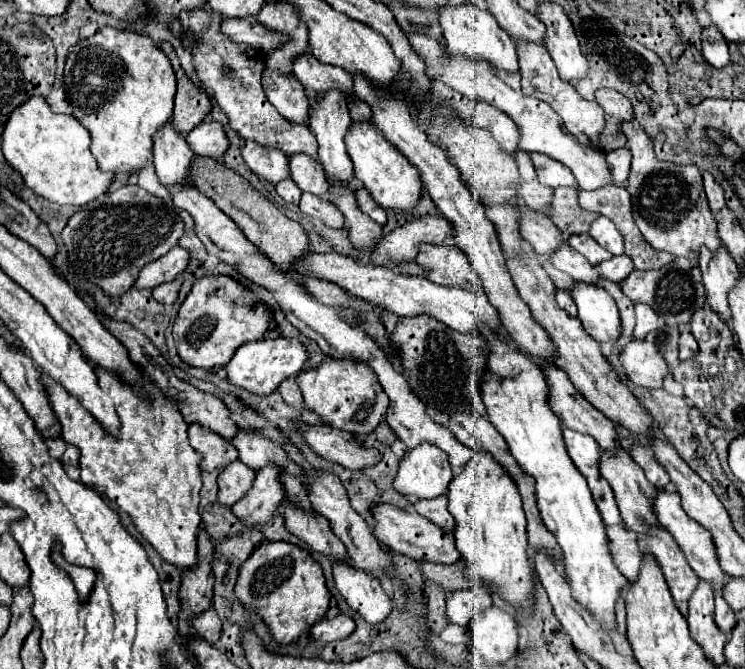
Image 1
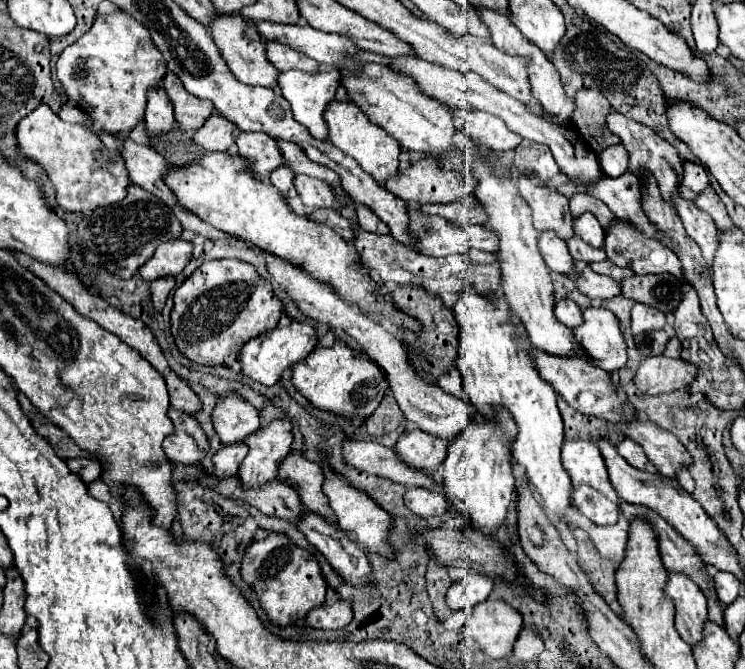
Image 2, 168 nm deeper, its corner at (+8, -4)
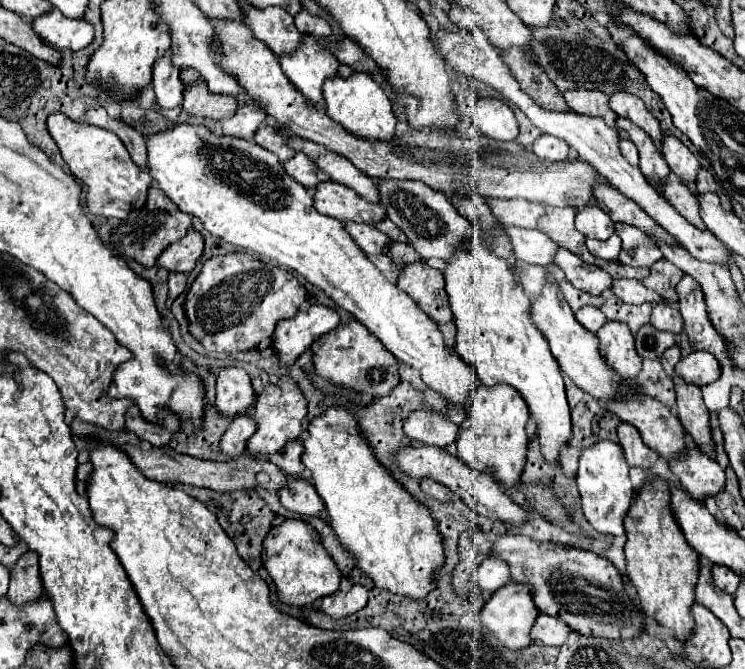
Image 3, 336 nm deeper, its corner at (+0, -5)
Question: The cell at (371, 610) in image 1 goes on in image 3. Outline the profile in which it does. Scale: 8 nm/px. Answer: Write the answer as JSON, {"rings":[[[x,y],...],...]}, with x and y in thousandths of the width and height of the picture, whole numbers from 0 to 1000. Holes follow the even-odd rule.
{"rings":[[[387,712],[387,726],[381,726],[373,741],[381,759],[403,771],[435,771],[435,750],[413,714]]]}

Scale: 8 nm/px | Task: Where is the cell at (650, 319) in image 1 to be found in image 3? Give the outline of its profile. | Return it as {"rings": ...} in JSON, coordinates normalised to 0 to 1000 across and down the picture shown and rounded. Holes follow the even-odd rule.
{"rings":[[[881,454],[875,460],[872,484],[883,493],[894,493],[894,496],[902,496],[902,499],[913,499],[918,493],[915,469],[910,466],[910,460],[905,460],[899,454]]]}

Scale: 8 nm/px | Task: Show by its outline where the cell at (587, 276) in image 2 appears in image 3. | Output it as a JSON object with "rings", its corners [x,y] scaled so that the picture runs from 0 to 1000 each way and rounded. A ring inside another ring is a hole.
{"rings":[[[824,419],[821,425],[821,436],[843,451],[843,454],[864,454],[864,451],[878,451],[878,454],[889,454],[891,445],[886,445],[881,436],[870,433],[859,419]]]}

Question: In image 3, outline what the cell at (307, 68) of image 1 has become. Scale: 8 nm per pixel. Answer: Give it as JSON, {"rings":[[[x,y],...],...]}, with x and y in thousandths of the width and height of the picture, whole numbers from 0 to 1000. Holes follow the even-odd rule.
{"rings":[[[341,9],[328,12],[328,36],[349,57],[370,84],[387,81],[400,69],[403,48],[395,39],[395,27],[373,9],[362,9],[354,15],[344,15]]]}

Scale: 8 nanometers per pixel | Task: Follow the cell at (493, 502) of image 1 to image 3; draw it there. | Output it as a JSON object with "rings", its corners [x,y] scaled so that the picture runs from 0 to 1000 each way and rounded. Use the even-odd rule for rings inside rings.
{"rings":[[[642,574],[628,607],[631,619],[626,625],[626,646],[612,658],[615,685],[636,703],[663,703],[671,729],[685,732],[698,717],[706,694],[709,604],[682,574],[666,574],[660,580]]]}

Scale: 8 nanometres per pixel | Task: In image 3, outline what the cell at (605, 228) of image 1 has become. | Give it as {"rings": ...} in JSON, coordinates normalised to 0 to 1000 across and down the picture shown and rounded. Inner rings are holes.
{"rings":[[[784,308],[773,320],[773,344],[779,344],[787,356],[816,359],[824,350],[821,329],[803,308]]]}

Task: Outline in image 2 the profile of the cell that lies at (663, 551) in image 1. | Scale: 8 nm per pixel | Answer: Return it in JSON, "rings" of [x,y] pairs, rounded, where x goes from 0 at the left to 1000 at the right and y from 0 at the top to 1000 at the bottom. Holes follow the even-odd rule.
{"rings":[[[897,854],[897,868],[894,868],[894,877],[891,877],[891,886],[897,895],[905,898],[905,907],[907,907],[907,940],[913,946],[913,952],[932,964],[942,955],[942,931],[948,928],[948,892],[945,886],[940,883],[940,877],[918,857],[913,854]]]}

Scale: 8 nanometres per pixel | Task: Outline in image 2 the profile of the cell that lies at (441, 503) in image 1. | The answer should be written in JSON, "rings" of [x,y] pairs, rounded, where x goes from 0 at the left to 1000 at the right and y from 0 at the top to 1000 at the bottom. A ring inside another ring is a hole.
{"rings":[[[561,728],[561,731],[550,731],[542,740],[542,755],[564,770],[564,773],[583,773],[583,770],[596,770],[601,764],[601,752],[599,743],[593,737],[583,737],[577,731]]]}

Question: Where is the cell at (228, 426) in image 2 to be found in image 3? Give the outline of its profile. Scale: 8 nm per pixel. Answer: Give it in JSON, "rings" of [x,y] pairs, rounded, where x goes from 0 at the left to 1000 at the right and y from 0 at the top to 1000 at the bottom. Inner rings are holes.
{"rings":[[[301,547],[290,556],[290,610],[314,625],[341,604],[336,562],[322,547]]]}

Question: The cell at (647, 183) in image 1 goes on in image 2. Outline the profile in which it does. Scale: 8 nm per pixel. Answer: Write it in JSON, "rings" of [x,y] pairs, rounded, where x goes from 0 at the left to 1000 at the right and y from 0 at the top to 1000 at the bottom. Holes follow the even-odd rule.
{"rings":[[[819,169],[819,172],[813,175],[813,181],[816,181],[816,193],[819,193],[824,202],[832,205],[835,217],[840,220],[840,226],[843,226],[843,232],[846,232],[843,256],[859,271],[859,286],[864,286],[864,271],[867,271],[859,256],[867,256],[867,259],[872,259],[872,262],[881,268],[889,297],[905,306],[902,291],[910,288],[913,265],[915,265],[915,259],[918,259],[918,253],[915,253],[915,238],[913,238],[910,226],[907,226],[902,217],[897,217],[891,208],[886,208],[872,190],[867,190],[867,187],[862,187],[862,184],[854,184],[854,181],[848,181],[848,178],[840,178],[840,175],[832,172],[832,169]]]}

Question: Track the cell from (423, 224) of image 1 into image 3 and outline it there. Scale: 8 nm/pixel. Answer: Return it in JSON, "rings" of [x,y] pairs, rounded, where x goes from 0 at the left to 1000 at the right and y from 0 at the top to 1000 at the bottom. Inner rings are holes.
{"rings":[[[655,296],[655,308],[660,320],[682,341],[682,338],[695,338],[695,341],[719,341],[714,338],[722,335],[722,329],[733,320],[733,308],[722,302],[709,302],[709,299],[671,299],[671,296]]]}

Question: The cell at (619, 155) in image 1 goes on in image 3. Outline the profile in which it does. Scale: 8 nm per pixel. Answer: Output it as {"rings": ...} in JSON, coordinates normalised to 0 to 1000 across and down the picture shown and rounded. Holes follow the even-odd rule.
{"rings":[[[840,206],[832,209],[832,227],[848,248],[856,248],[856,224],[846,209],[840,209]]]}

